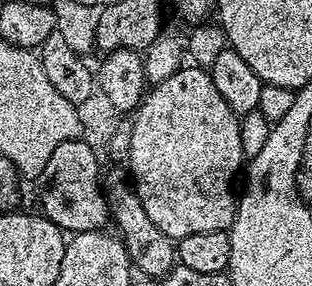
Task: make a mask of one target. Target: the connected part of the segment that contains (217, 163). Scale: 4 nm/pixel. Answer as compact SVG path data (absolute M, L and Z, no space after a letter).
M182 66L175 74L171 74L171 78L152 85L144 93L144 99L141 101L140 107L137 108L135 117L137 118L133 124L131 123L129 131L131 134L131 146L127 153L127 161L129 160L129 168L133 171L131 180L139 194L139 202L143 202L143 210L147 210L147 218L151 218L151 222L155 222L155 226L159 226L159 230L163 230L163 234L170 236L174 242L187 238L187 234L207 234L208 232L228 230L233 225L233 215L237 212L233 183L237 180L237 171L240 168L242 171L243 168L243 157L239 146L239 126L241 121L237 113L231 110L231 106L227 106L227 102L223 102L223 97L219 94L219 90L215 90L215 82L209 77L208 71L196 66Z

